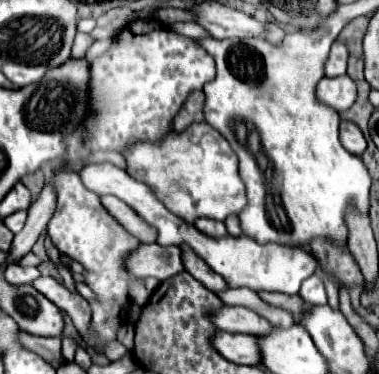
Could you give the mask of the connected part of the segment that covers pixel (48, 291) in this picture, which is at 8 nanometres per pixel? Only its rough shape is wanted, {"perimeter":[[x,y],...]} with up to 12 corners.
{"perimeter":[[39,277],[33,287],[69,313],[79,335],[87,335],[91,307],[53,277]]}

